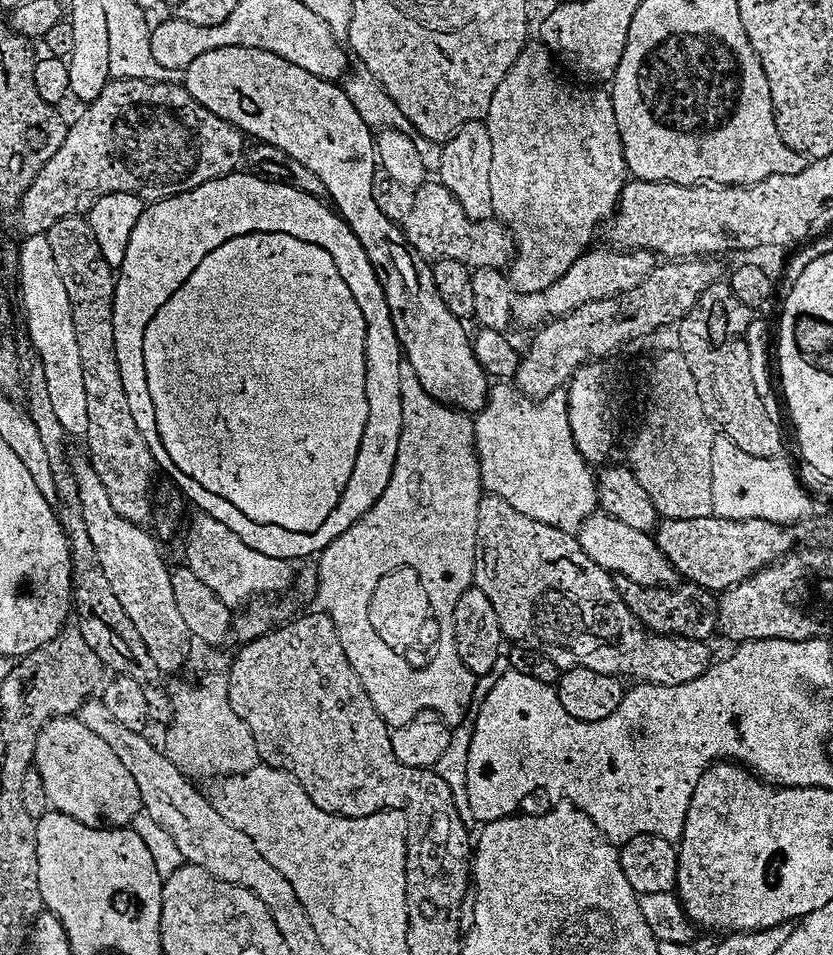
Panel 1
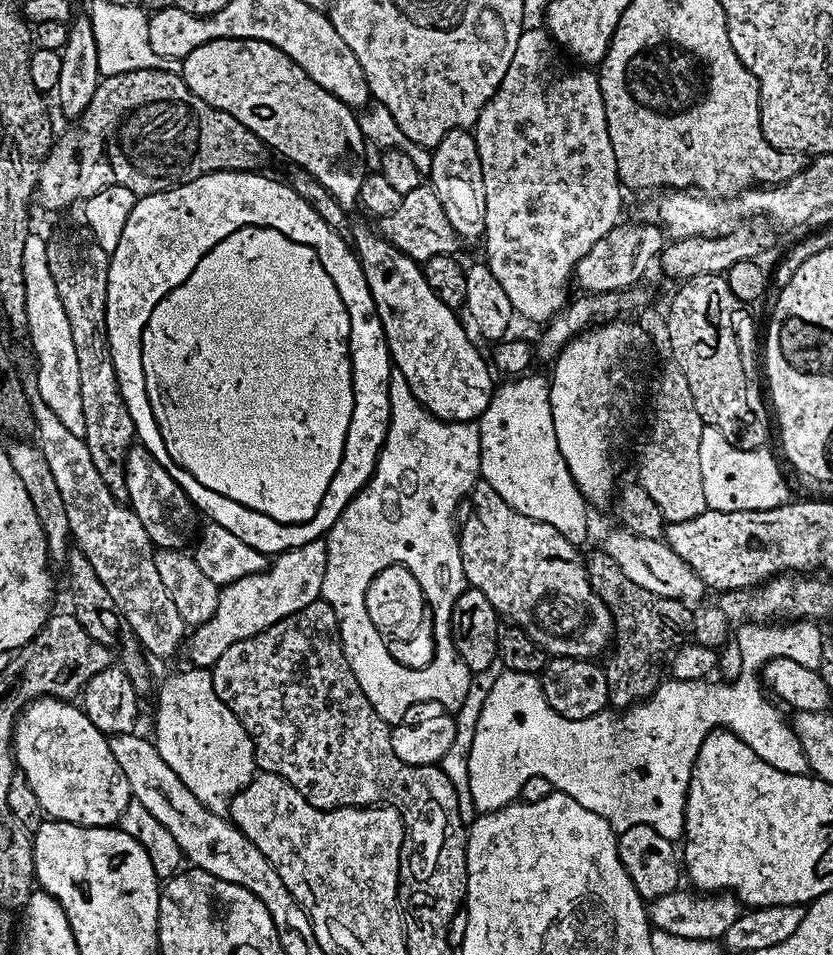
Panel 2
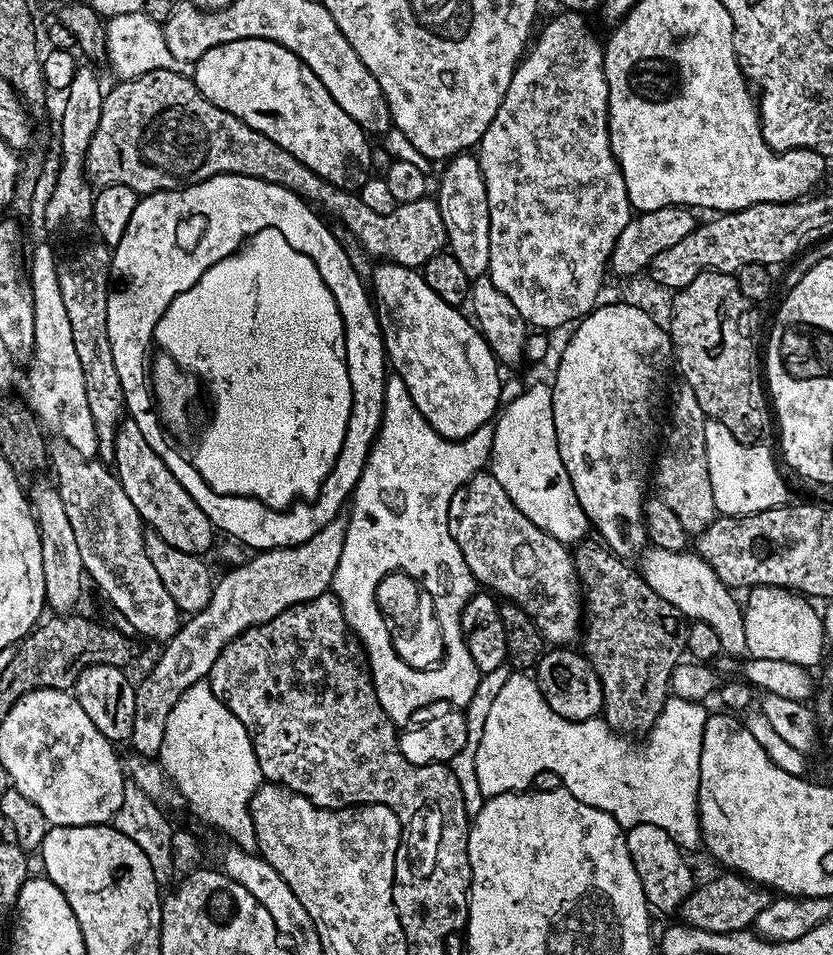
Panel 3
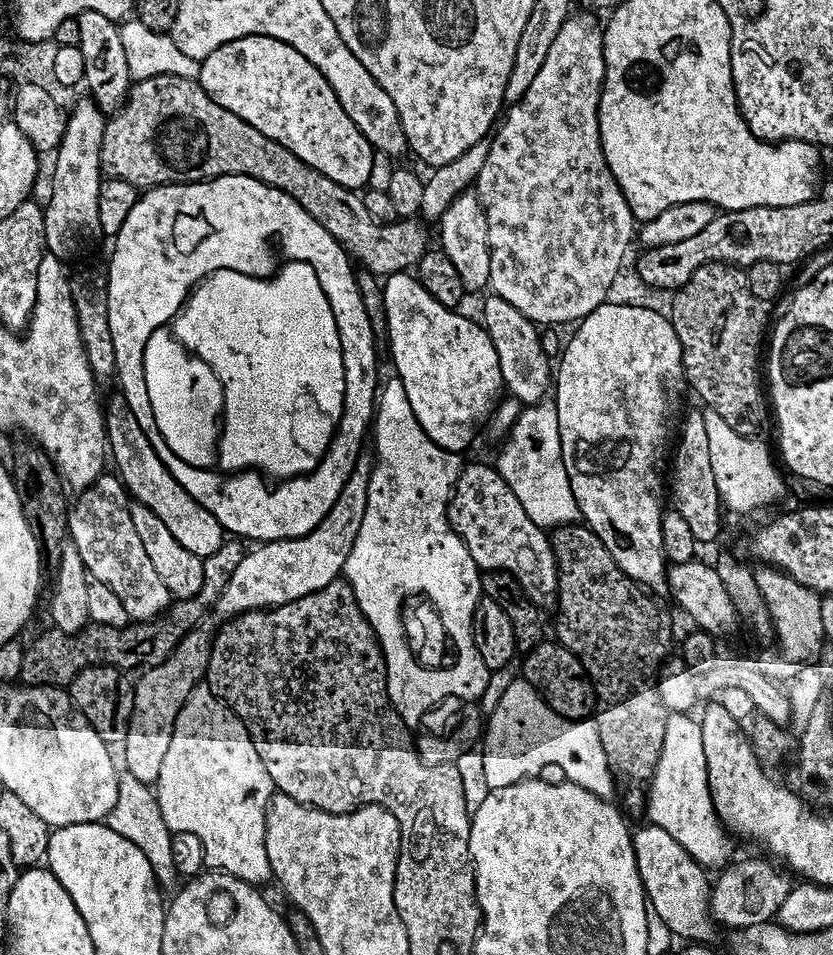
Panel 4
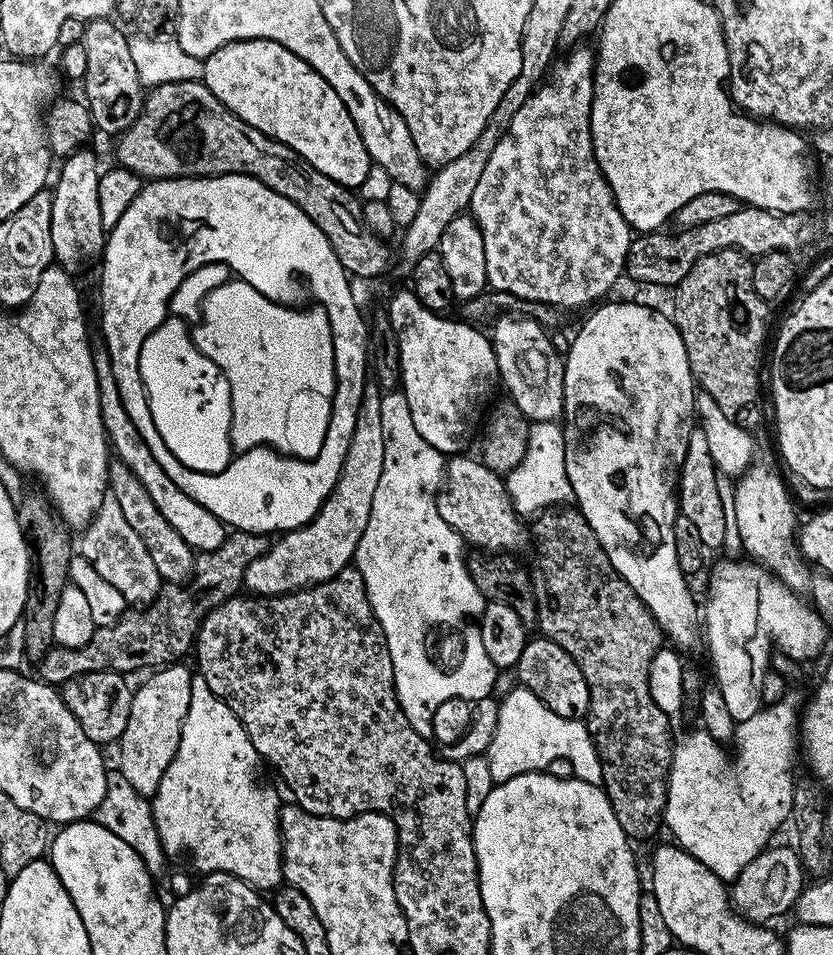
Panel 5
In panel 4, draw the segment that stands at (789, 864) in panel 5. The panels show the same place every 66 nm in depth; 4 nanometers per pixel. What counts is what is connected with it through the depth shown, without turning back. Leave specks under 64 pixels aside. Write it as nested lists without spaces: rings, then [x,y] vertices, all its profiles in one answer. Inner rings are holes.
[[[740,860],[737,864],[729,863],[719,873],[721,876],[711,881],[708,911],[717,925],[725,924],[726,929],[733,930],[753,926],[754,923],[766,923],[775,917],[782,902],[786,902],[786,894],[790,894],[794,887],[794,880],[779,863],[768,860]]]

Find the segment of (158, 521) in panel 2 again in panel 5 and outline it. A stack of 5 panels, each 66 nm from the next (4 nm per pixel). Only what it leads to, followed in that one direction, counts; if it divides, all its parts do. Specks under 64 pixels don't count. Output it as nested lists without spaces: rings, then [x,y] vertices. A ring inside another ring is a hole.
[[[93,335],[89,339],[95,377],[98,378],[99,412],[102,414],[104,430],[108,435],[113,455],[126,465],[135,477],[142,482],[147,494],[153,499],[155,506],[161,511],[166,522],[177,530],[180,537],[195,551],[206,552],[218,548],[228,535],[227,525],[212,514],[196,500],[190,498],[177,486],[173,479],[159,466],[156,455],[149,445],[144,444],[133,420],[126,413],[125,404],[121,400],[117,379],[114,378],[112,360],[109,358],[108,345],[101,335]]]

